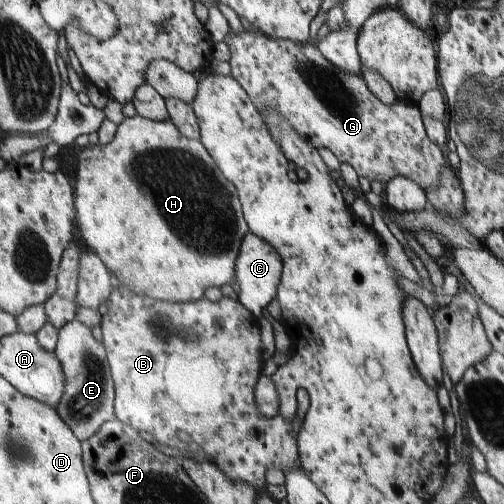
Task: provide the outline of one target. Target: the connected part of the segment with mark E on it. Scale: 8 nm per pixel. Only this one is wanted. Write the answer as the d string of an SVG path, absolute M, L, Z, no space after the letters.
M73 320L60 328L55 354L59 358L59 362L63 364L63 370L65 370L65 394L56 408L63 420L70 425L75 436L79 437L79 440L89 440L91 436L95 436L103 428L103 424L117 418L116 386L105 345L93 336L93 330L89 326L85 326L79 320Z

